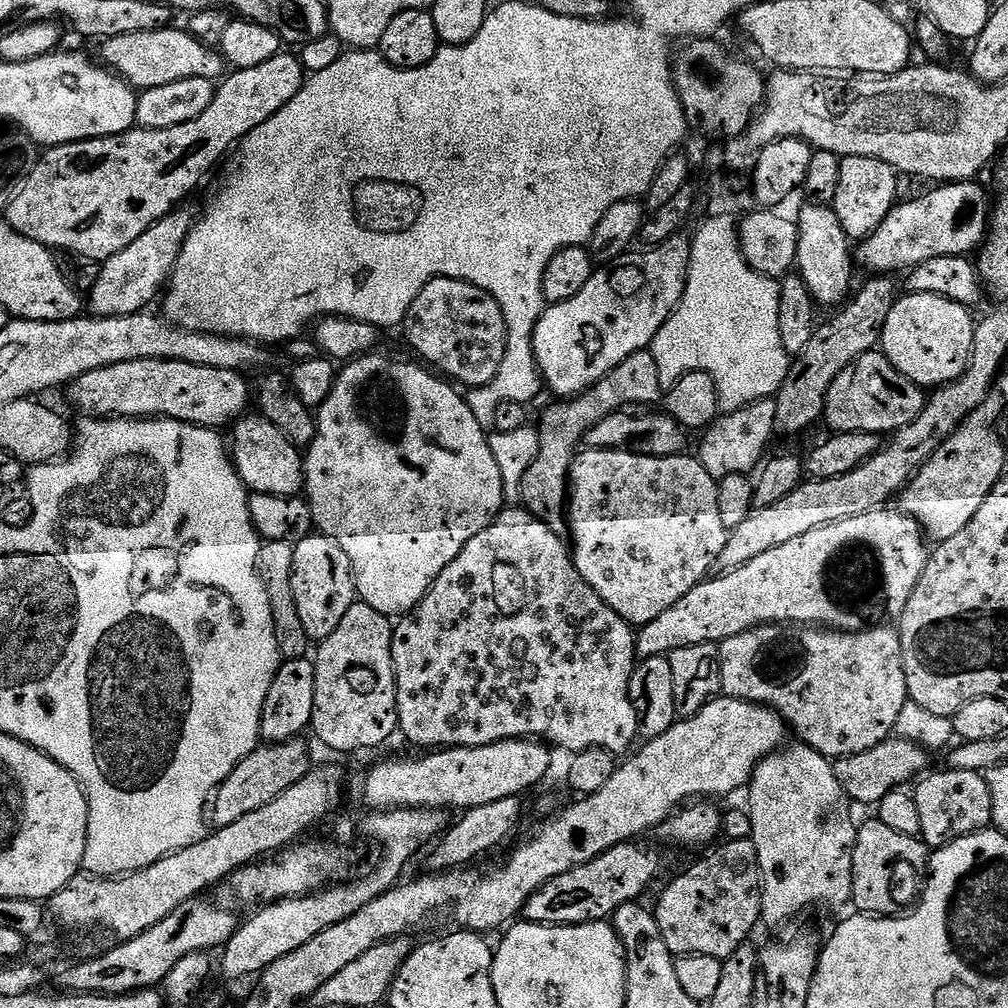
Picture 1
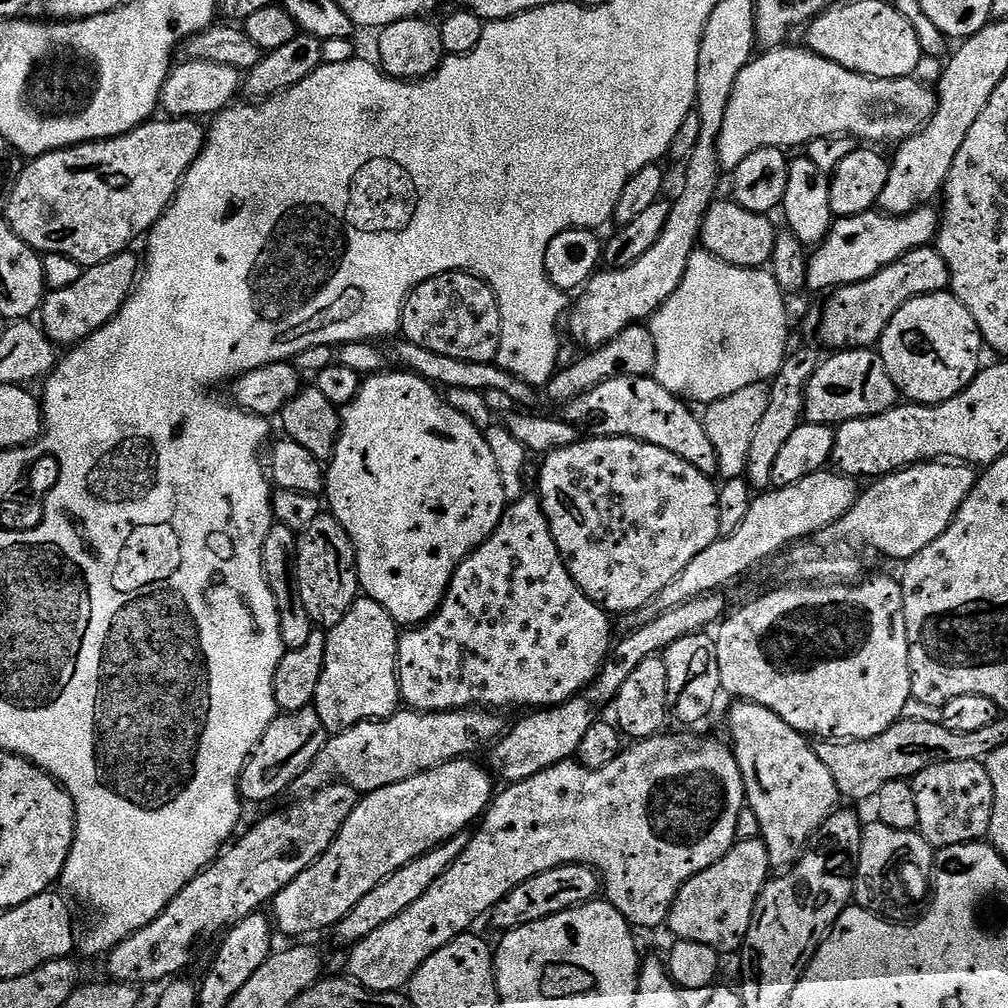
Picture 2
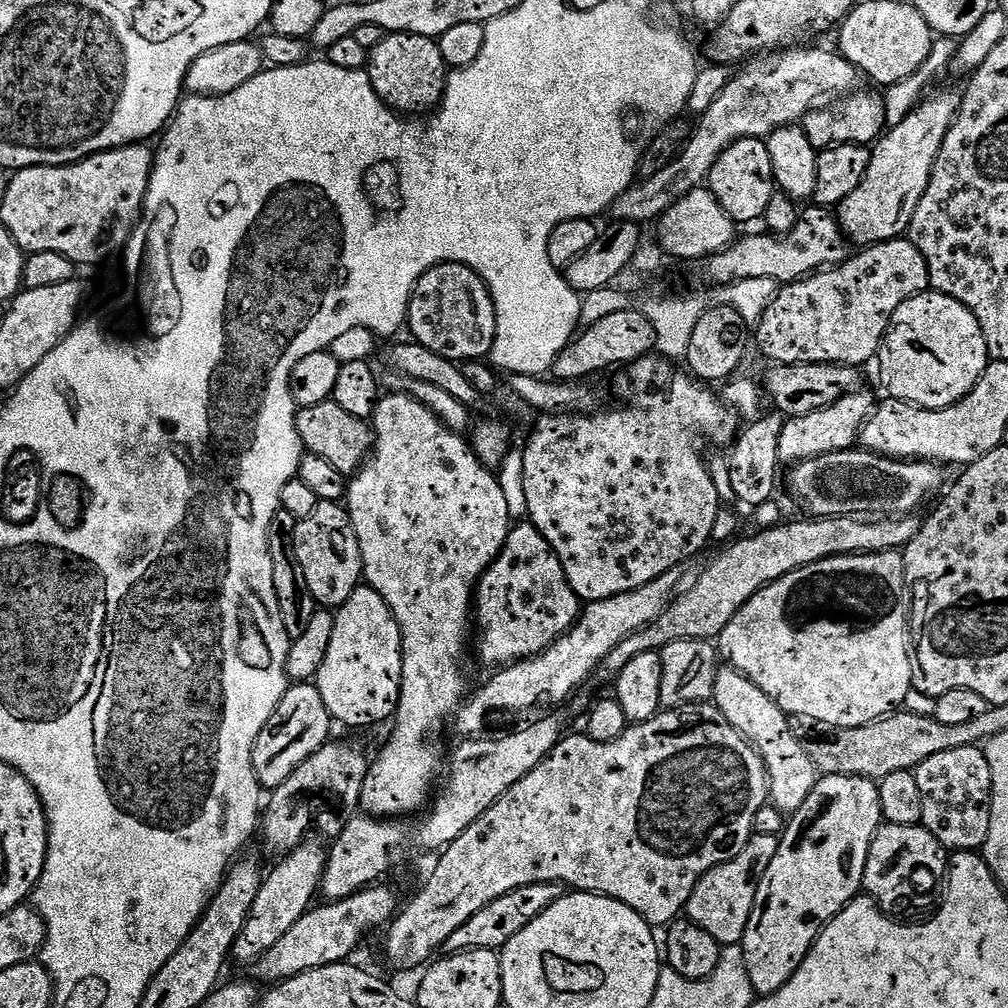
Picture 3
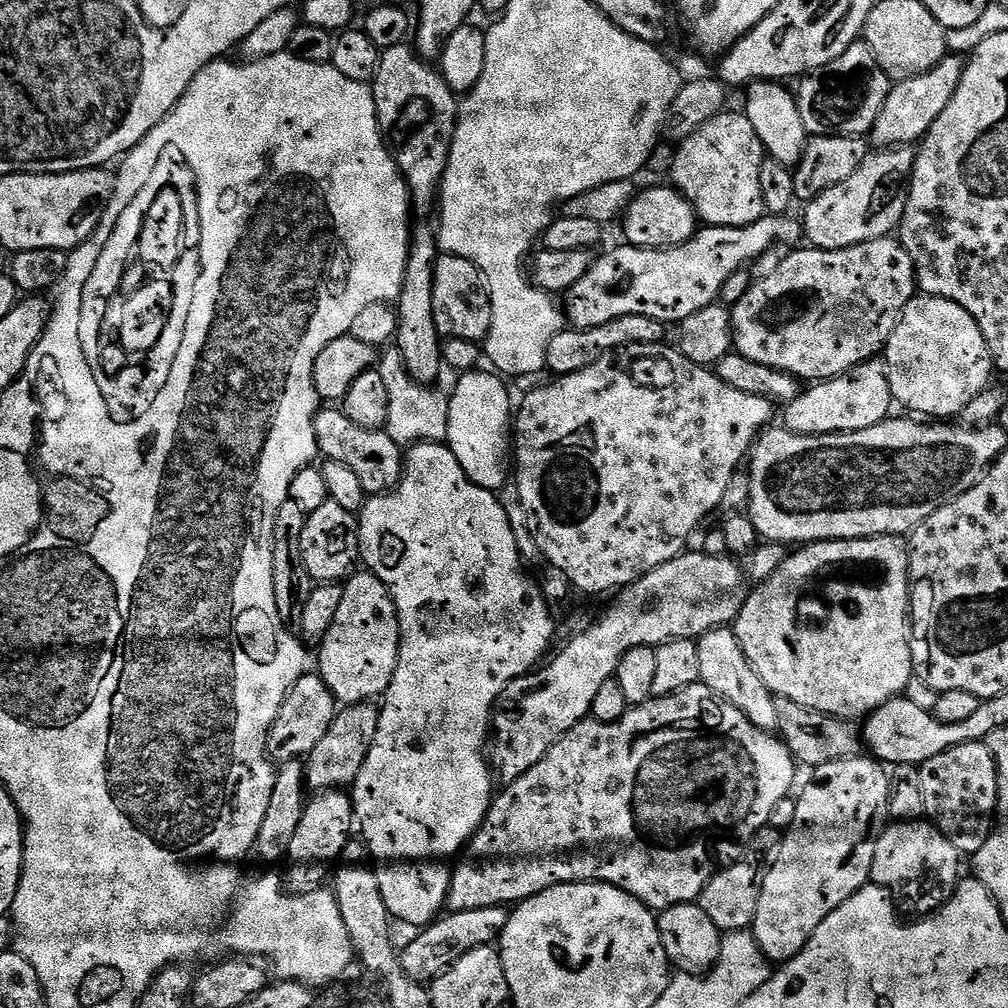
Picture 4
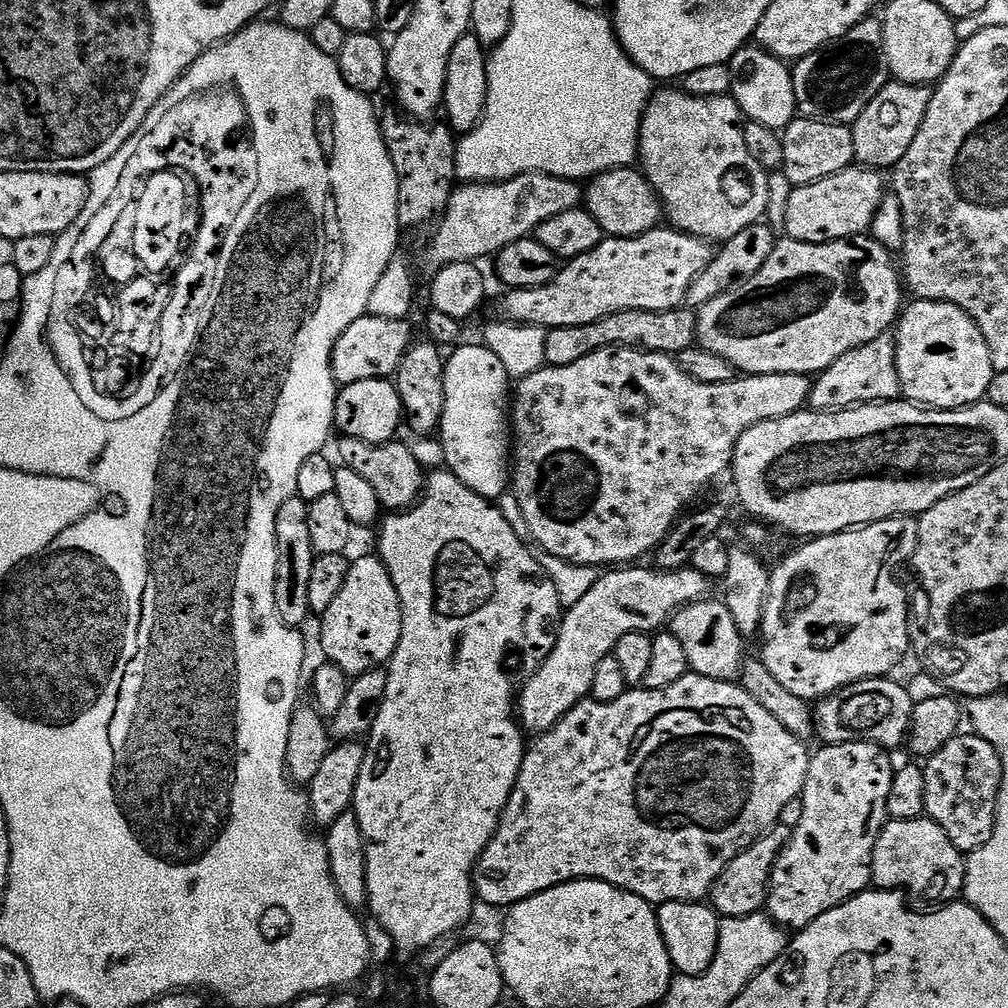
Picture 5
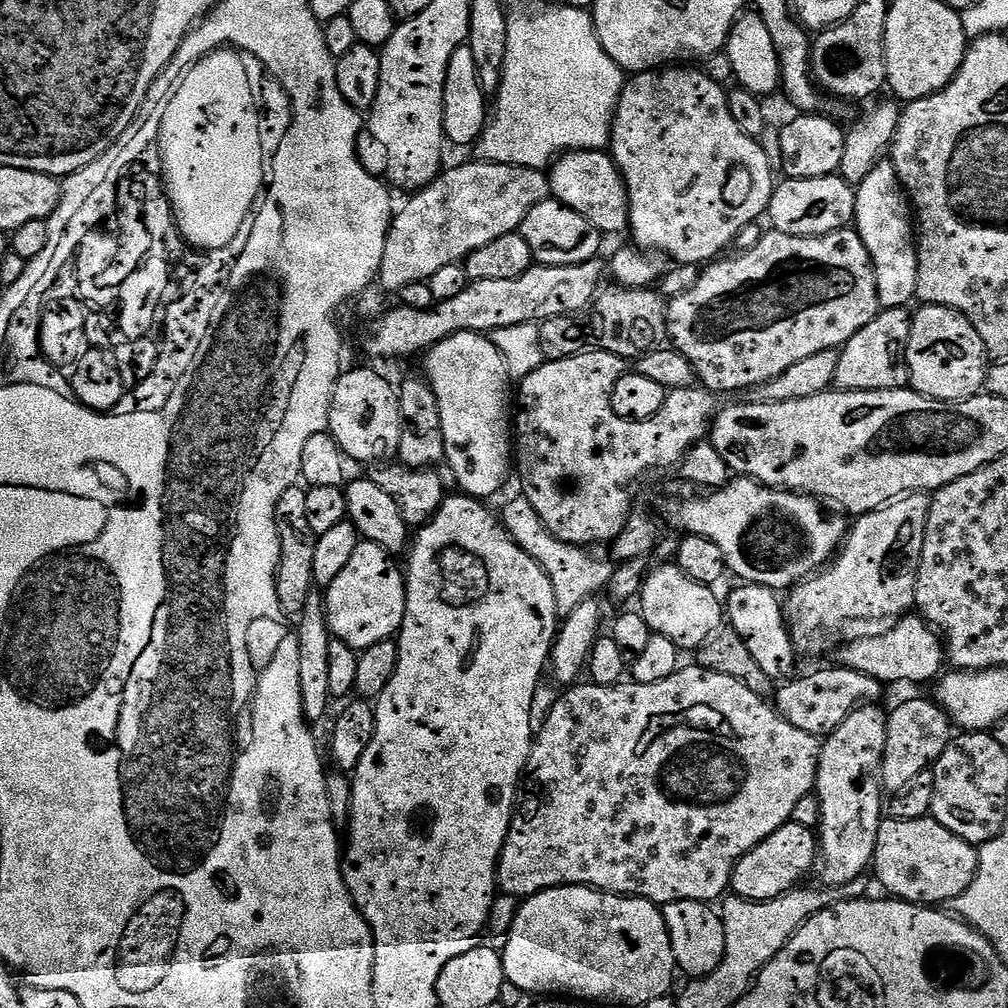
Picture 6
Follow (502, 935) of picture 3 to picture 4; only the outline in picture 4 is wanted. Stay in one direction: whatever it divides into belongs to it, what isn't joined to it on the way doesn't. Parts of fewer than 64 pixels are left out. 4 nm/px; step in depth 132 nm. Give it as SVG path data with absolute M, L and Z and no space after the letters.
M503 904L486 906L474 910L448 912L427 925L399 953L402 970L414 981L425 986L431 985L458 958L470 954L470 950L478 950L495 945L499 941L502 930L506 930L509 909Z

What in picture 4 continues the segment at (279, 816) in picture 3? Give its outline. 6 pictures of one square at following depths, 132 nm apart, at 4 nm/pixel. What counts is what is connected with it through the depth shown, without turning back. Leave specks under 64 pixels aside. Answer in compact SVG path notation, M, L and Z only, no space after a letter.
M372 702L341 707L334 722L330 722L330 730L326 730L326 738L322 738L306 757L304 779L307 787L312 790L344 790L351 786L358 778L358 770L362 770L362 762L366 762L366 754L370 754L374 734L378 734L379 717L379 707Z

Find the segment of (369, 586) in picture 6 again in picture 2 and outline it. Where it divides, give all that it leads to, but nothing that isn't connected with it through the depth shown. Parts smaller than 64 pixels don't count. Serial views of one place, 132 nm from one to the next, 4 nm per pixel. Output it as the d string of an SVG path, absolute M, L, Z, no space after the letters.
M358 598L346 618L327 633L326 658L314 707L329 733L342 732L367 720L386 720L401 707L400 678L396 675L398 625L378 602Z

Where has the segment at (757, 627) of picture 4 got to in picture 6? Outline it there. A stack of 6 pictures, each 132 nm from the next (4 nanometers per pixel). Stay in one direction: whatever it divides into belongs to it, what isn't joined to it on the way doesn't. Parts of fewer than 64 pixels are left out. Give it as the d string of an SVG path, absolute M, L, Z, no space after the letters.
M909 494L892 501L891 504L882 507L877 512L865 512L851 525L850 531L838 553L838 555L823 570L816 573L815 576L809 576L803 584L797 584L791 589L789 600L786 600L786 620L790 625L792 633L792 642L801 653L820 652L828 644L828 635L831 632L839 630L843 624L848 624L851 620L880 620L883 616L892 616L891 618L900 618L905 615L916 603L916 575L920 569L920 559L922 558L922 542L926 534L926 522L928 521L929 497L924 494Z

